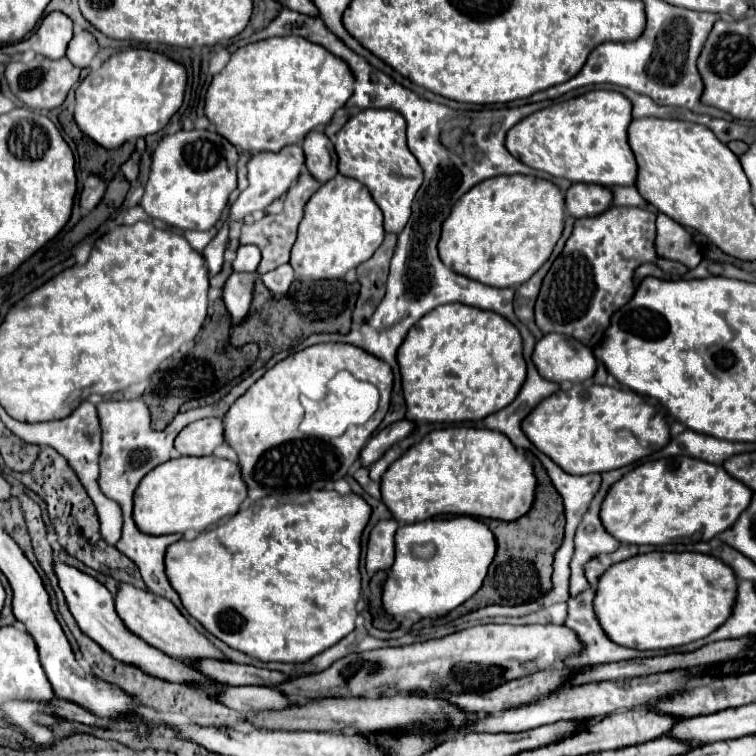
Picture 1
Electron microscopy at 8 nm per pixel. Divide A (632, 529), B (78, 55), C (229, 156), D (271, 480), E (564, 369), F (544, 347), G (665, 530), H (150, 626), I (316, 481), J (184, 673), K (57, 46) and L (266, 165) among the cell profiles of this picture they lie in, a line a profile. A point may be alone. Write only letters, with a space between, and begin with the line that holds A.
A G
B
C
D I
E F
H
J
K
L

